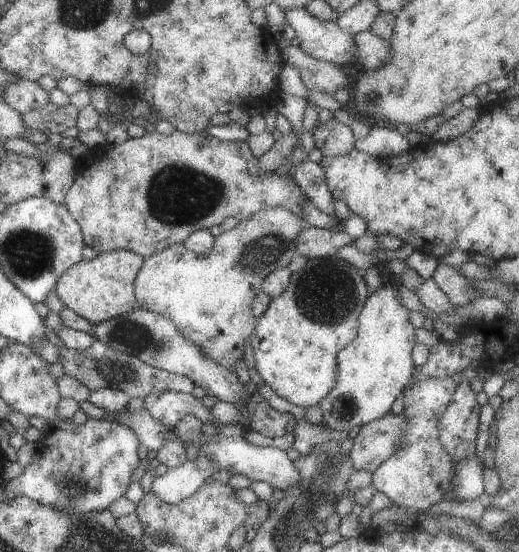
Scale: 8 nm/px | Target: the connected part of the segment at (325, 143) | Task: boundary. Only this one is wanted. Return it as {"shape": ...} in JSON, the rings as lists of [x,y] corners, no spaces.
{"shape":[[[324,115],[319,124],[313,128],[315,147],[325,157],[337,157],[349,153],[355,145],[355,137],[351,127],[339,123],[331,115]]]}

